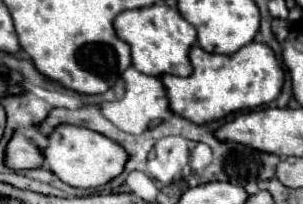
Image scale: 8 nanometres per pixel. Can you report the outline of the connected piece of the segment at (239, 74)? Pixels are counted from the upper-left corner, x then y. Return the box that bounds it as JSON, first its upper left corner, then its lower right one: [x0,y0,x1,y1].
[162,41,284,123]

